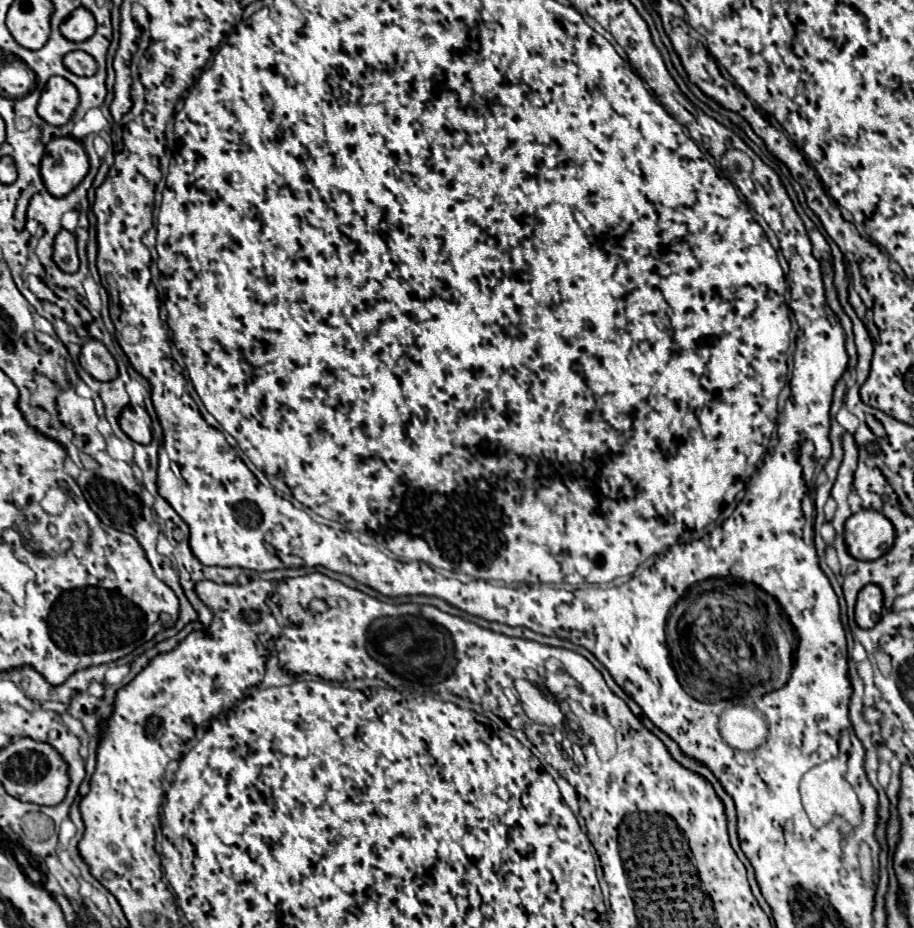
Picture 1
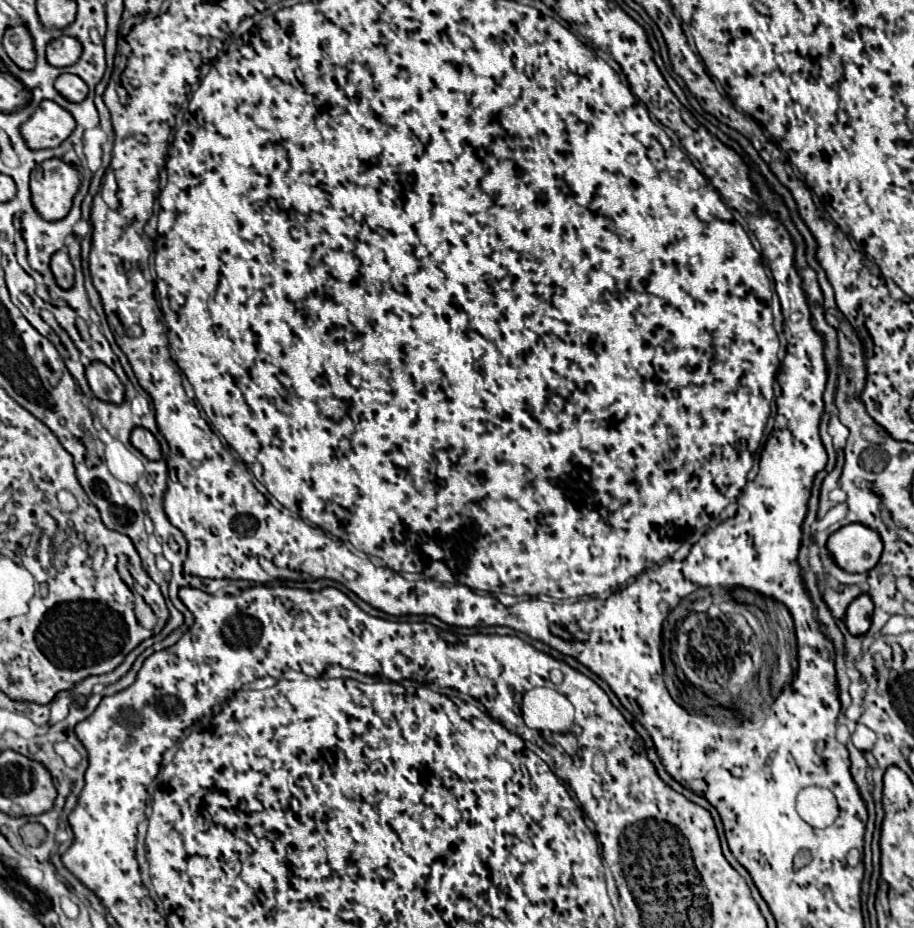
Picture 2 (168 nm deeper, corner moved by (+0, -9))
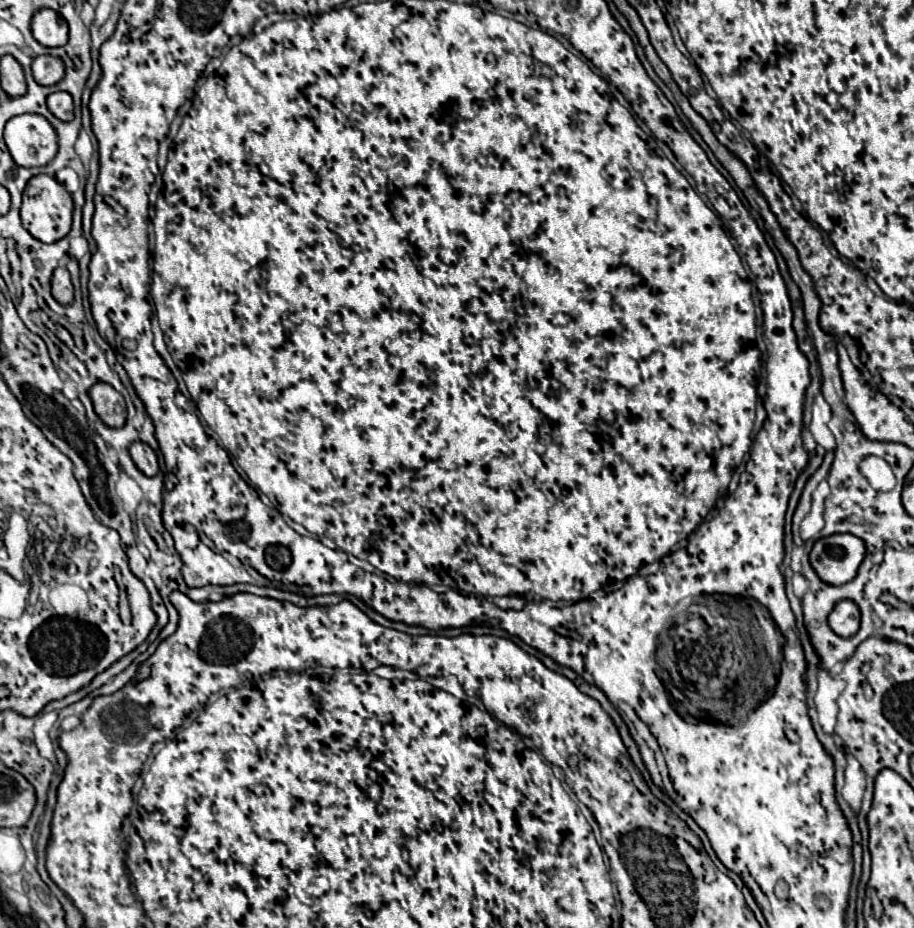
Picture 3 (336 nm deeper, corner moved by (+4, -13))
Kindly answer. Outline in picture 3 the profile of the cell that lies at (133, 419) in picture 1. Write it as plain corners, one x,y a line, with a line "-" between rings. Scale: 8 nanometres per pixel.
134,442
130,446
130,456
136,464
136,468
146,474
146,476
156,476
158,474
158,460
156,460
156,454
154,450
144,444
144,442

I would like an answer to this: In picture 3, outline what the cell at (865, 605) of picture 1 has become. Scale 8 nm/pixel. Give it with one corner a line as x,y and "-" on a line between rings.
840,600
834,606
834,610
828,614
828,624
838,636
850,638
852,634
856,634
860,626
860,610
856,610
854,602

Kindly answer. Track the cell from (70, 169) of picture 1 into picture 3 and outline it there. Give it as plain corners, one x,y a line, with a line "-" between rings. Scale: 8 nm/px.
40,174
34,176
22,196
22,208
20,208
20,220
22,226
40,242
44,244
54,244
58,240
62,240
70,228
72,228
72,196
66,192
66,188
56,182
56,178

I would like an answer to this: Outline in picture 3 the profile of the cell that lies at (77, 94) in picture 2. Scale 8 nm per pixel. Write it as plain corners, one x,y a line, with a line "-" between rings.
54,92
48,96
48,110
62,122
70,122
72,114
72,96
64,92

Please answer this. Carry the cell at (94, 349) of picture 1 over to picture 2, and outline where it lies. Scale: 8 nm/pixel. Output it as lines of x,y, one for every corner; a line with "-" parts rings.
90,362
90,366
86,368
86,380
96,398
114,404
120,404
124,400
124,384
104,362

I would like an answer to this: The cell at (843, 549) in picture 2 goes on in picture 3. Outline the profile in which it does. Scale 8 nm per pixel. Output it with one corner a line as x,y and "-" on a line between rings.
832,534
814,542
810,564
822,582
838,586
856,576
864,554
864,542
854,534

